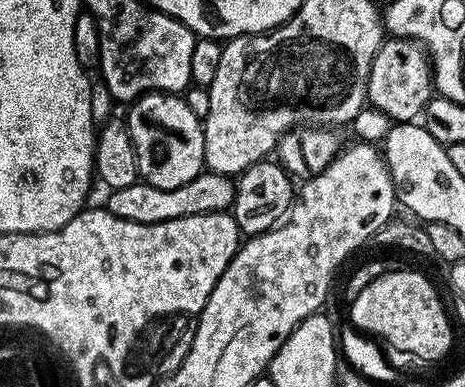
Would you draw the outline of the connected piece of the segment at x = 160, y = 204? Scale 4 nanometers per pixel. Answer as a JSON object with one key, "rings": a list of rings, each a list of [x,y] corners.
{"rings":[[[204,170],[197,178],[185,182],[185,186],[177,186],[173,190],[161,190],[152,184],[140,182],[133,186],[116,188],[110,196],[111,201],[106,201],[105,207],[117,218],[125,218],[129,222],[156,224],[169,222],[173,218],[185,218],[206,212],[228,211],[235,203],[235,180],[229,176]]]}

